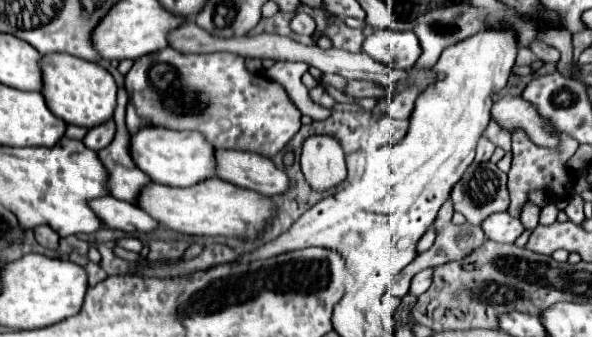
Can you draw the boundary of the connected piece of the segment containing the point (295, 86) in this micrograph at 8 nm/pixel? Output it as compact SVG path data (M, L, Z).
M278 61L274 63L266 75L280 83L288 97L292 99L292 103L296 105L296 109L302 113L302 115L310 115L314 121L322 121L330 115L330 109L314 103L310 99L310 91L308 87L302 83L302 75L308 71L308 65L306 63L292 63L292 61Z

